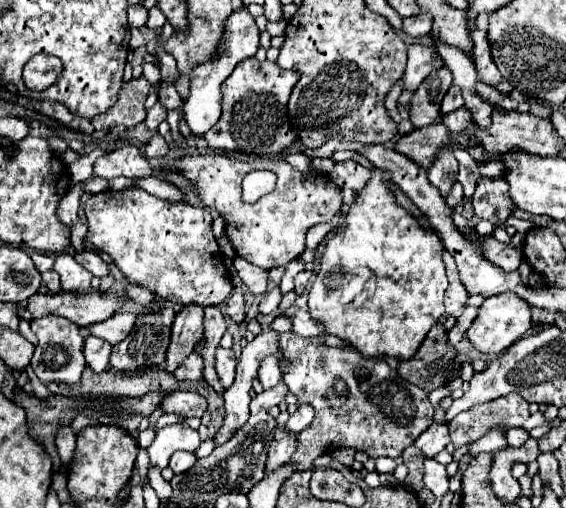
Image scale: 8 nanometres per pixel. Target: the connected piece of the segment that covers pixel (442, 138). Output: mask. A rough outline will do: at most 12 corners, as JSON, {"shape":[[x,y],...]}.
{"shape":[[439,122],[415,128],[395,150],[427,170],[435,152],[455,140],[467,150],[467,134],[453,138]]}

